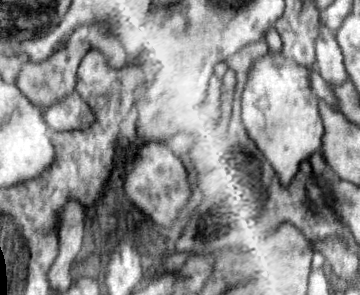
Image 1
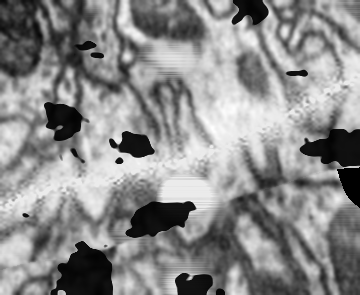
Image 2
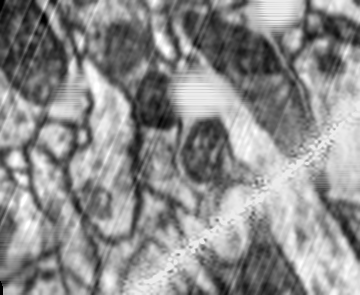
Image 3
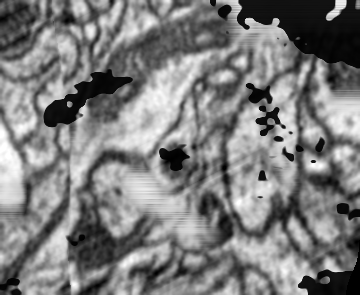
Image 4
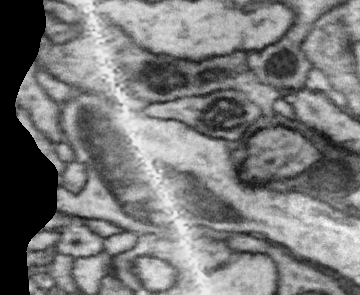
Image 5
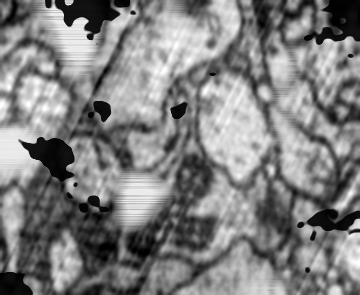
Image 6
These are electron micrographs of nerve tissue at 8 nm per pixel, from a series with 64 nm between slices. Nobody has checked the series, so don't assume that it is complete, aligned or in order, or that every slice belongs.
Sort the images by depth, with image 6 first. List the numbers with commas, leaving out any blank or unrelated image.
6, 1, 2, 4, 5, 3

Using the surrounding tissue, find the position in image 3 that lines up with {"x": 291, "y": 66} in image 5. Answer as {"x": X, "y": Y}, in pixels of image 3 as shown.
{"x": 167, "y": 231}

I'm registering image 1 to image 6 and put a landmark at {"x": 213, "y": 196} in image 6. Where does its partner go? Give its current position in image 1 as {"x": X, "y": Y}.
{"x": 250, "y": 181}

